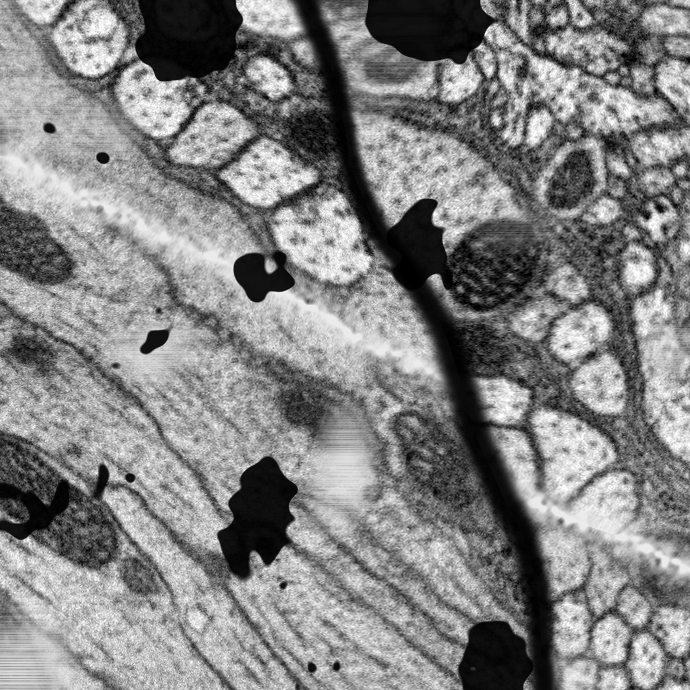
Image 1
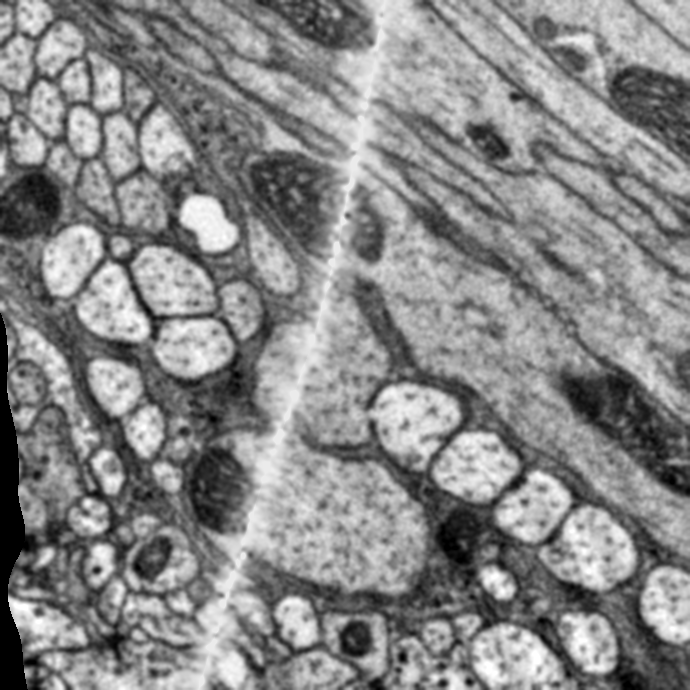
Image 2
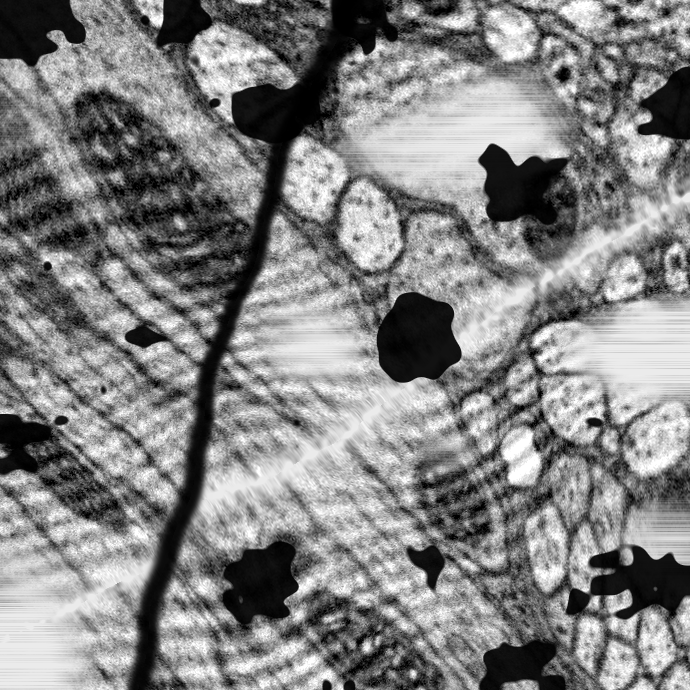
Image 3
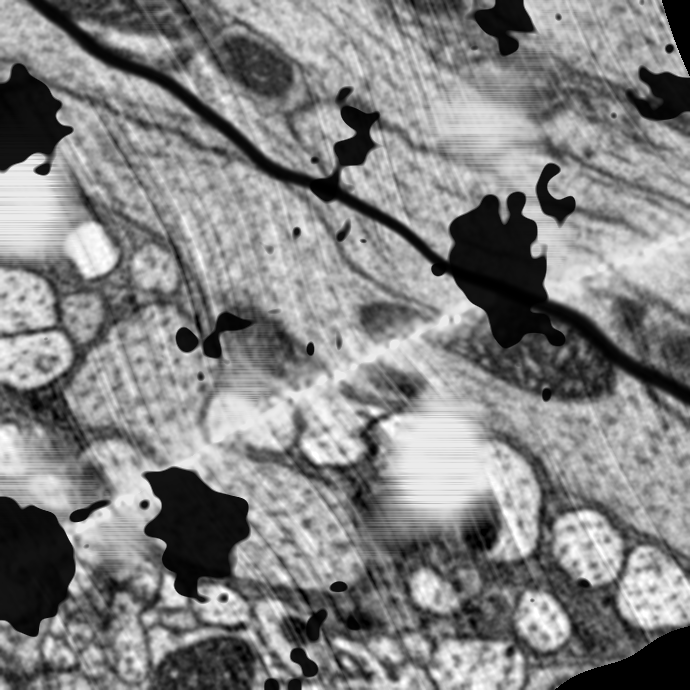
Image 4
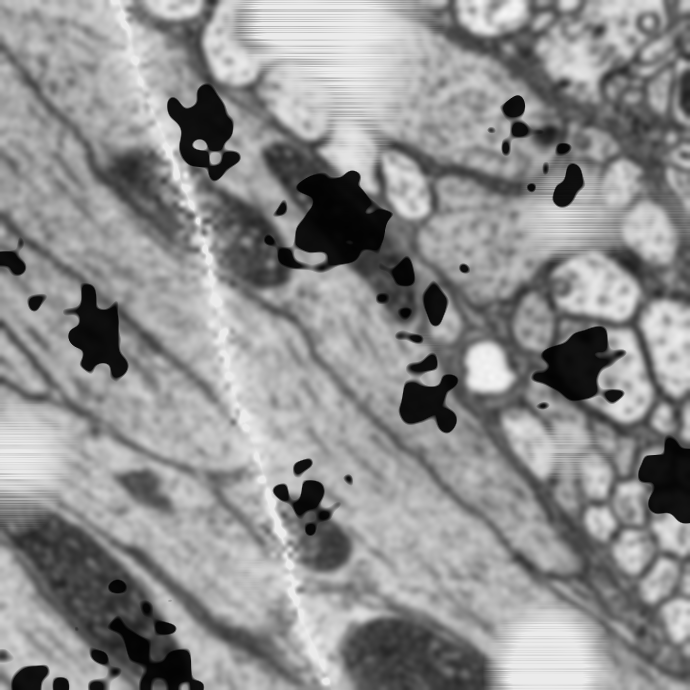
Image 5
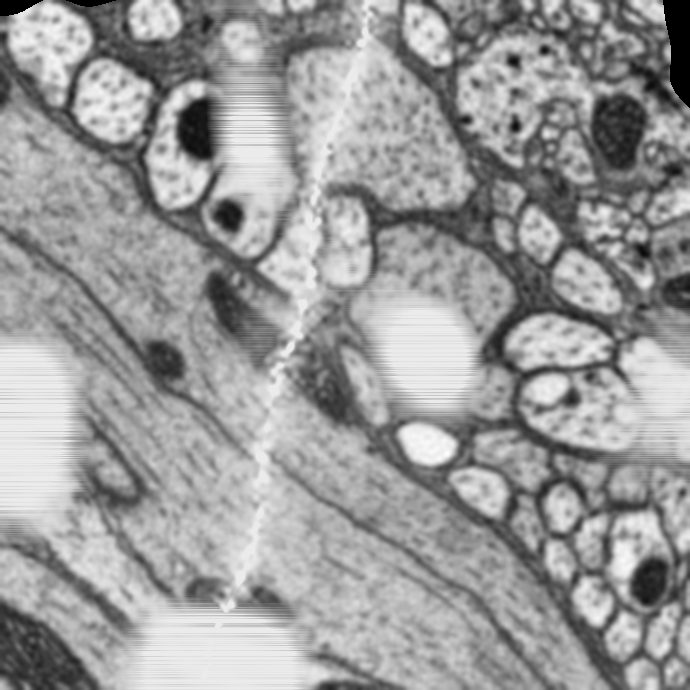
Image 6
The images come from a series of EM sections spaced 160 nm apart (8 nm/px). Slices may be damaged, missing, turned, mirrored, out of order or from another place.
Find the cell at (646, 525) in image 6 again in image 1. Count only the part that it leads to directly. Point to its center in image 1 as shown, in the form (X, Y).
(646, 666)

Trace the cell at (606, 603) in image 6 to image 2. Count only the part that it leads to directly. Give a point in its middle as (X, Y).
(73, 81)

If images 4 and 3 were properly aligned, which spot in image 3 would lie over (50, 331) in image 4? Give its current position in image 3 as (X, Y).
(554, 363)

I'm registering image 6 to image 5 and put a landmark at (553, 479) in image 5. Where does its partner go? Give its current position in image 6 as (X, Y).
(525, 541)

